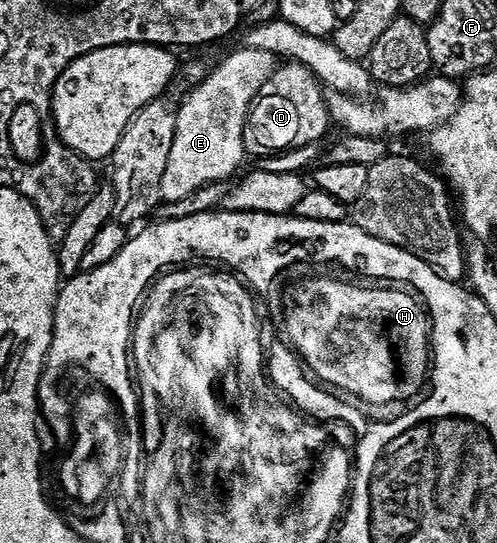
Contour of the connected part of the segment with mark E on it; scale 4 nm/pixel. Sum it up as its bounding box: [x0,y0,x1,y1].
[161,50,277,202]

